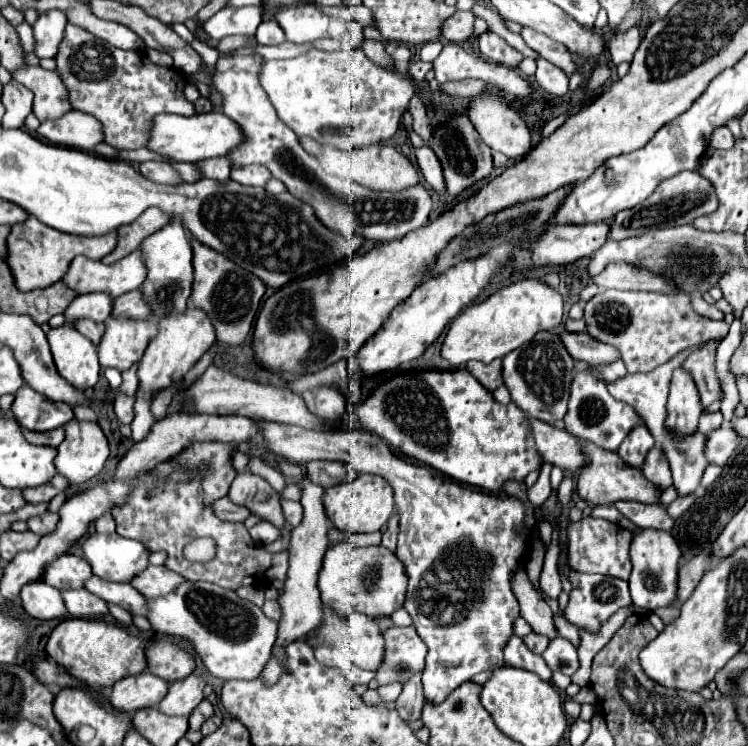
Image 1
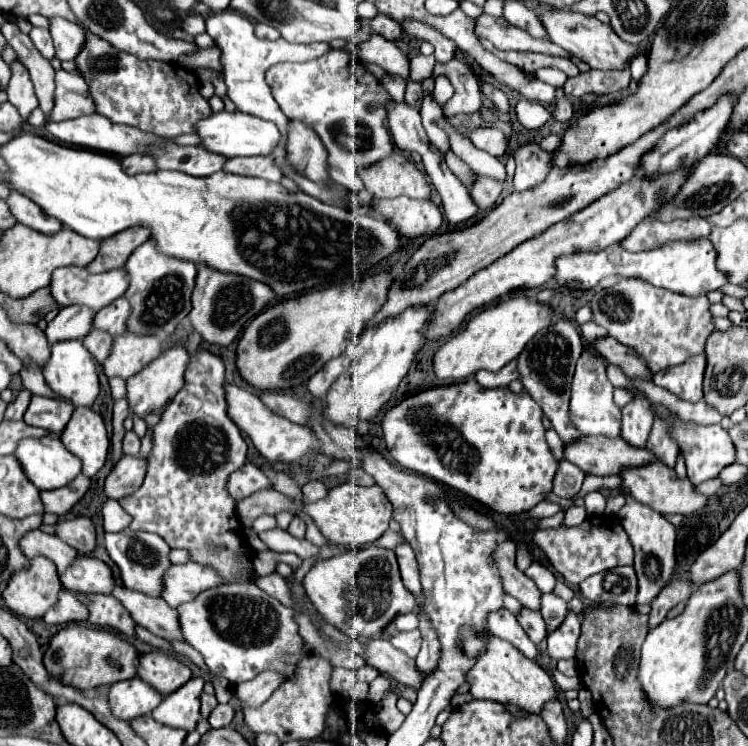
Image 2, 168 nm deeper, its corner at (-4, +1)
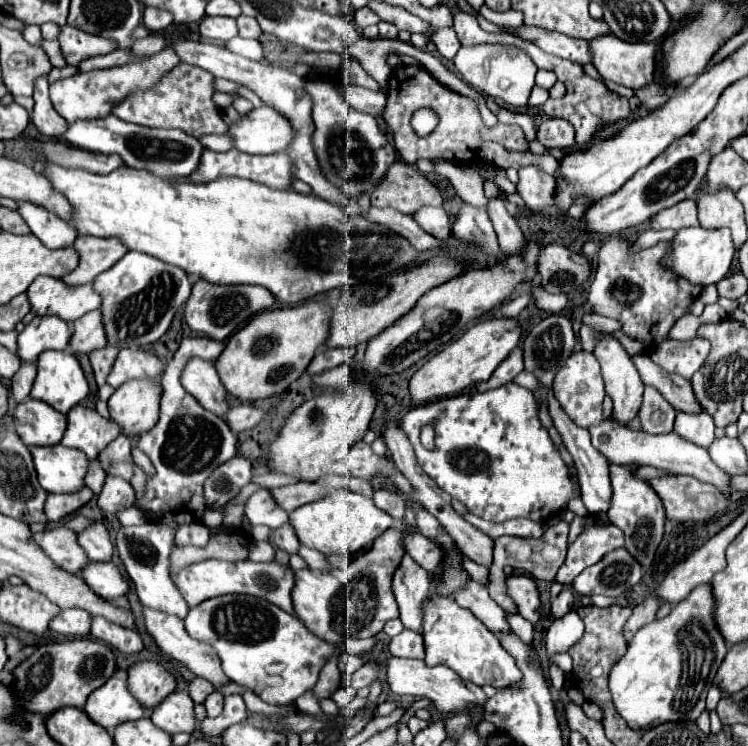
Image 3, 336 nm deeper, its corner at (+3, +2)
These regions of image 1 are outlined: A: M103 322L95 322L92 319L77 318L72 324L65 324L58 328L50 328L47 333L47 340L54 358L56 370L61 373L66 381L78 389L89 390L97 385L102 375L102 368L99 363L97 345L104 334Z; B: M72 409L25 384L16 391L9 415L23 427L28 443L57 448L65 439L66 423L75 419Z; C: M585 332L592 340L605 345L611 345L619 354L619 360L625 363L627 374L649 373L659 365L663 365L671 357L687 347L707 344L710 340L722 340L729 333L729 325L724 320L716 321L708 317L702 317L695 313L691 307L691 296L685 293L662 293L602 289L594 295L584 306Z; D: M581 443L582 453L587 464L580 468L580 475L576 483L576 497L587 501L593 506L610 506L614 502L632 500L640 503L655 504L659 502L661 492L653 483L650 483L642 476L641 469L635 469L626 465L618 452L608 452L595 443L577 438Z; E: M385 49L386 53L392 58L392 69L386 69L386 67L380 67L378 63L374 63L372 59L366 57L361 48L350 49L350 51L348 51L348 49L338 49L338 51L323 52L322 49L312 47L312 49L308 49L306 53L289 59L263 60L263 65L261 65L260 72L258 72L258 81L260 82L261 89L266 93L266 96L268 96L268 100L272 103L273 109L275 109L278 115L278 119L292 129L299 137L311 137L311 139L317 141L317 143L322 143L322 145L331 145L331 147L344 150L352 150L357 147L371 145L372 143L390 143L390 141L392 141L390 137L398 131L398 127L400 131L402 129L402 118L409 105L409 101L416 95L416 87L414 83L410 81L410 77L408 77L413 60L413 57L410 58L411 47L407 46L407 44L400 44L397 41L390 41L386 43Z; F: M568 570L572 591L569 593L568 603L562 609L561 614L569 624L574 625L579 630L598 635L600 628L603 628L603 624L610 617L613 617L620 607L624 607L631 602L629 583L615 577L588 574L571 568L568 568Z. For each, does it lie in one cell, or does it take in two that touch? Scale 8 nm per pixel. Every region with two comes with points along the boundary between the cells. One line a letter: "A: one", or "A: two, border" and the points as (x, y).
A: two, border (70, 324), (83, 334), (96, 346)
B: two, border (64, 426), (44, 431), (23, 429)
C: one
D: one
E: one
F: one

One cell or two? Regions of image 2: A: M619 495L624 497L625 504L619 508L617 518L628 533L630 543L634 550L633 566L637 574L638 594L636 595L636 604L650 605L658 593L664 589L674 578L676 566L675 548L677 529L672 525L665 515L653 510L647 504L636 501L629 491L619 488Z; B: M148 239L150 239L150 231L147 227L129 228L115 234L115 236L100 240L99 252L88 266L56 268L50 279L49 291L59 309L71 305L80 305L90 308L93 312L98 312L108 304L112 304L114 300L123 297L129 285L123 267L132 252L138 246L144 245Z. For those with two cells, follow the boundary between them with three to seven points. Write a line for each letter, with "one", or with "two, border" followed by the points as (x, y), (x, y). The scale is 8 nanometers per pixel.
A: one
B: two, border (85, 267), (90, 273), (99, 273), (117, 268), (122, 269)

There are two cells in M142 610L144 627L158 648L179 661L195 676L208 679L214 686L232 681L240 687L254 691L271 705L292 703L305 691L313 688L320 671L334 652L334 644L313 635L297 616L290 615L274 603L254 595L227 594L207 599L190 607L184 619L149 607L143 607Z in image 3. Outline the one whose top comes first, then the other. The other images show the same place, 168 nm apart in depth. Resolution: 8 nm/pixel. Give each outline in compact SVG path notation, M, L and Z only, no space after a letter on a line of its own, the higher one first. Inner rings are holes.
M227 594L207 599L185 614L184 627L191 638L208 643L220 659L223 673L240 687L254 691L263 701L271 705L294 702L305 691L313 688L319 673L332 657L334 644L313 635L297 616L282 611L263 598L245 594Z
M143 607L142 610L145 618L144 627L154 639L158 648L179 661L195 676L208 679L214 686L223 685L230 681L223 673L220 659L218 659L213 647L210 647L208 643L191 638L184 627L184 619L178 618L178 615L166 614L163 611L156 611L149 607Z

